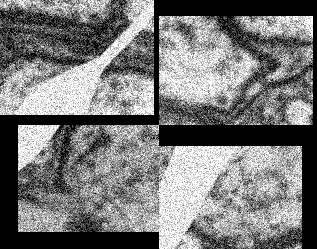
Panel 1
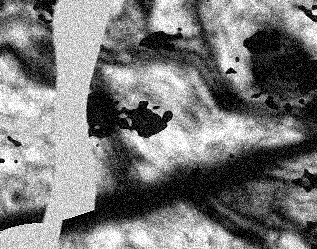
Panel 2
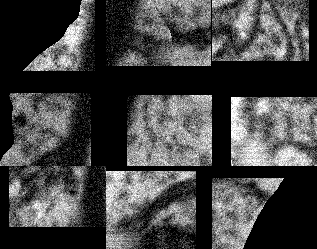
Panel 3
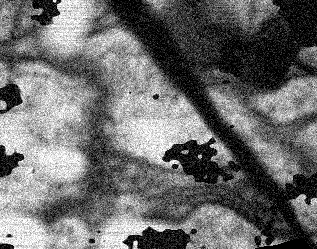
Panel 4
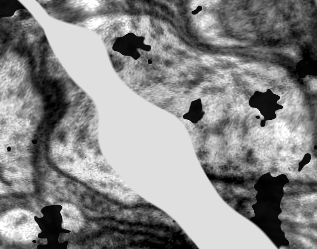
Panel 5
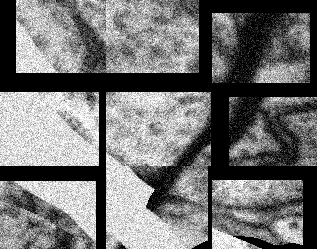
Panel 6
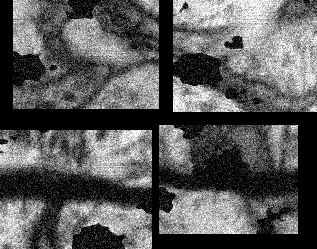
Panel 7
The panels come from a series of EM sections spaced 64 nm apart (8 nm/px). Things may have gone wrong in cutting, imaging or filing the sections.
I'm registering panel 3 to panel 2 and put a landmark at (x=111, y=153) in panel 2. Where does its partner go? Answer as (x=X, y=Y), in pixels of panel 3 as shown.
(x=150, y=47)

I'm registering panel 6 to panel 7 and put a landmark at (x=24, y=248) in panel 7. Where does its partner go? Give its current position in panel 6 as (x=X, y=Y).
(x=9, y=191)

